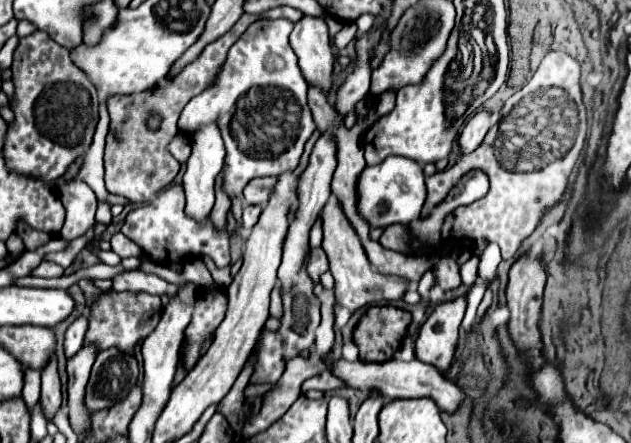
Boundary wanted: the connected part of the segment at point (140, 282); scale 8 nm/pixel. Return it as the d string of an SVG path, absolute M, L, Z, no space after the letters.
M127 271L113 279L115 291L129 291L129 293L149 293L157 297L173 299L179 295L179 285L173 285L157 275L147 275L143 271Z

